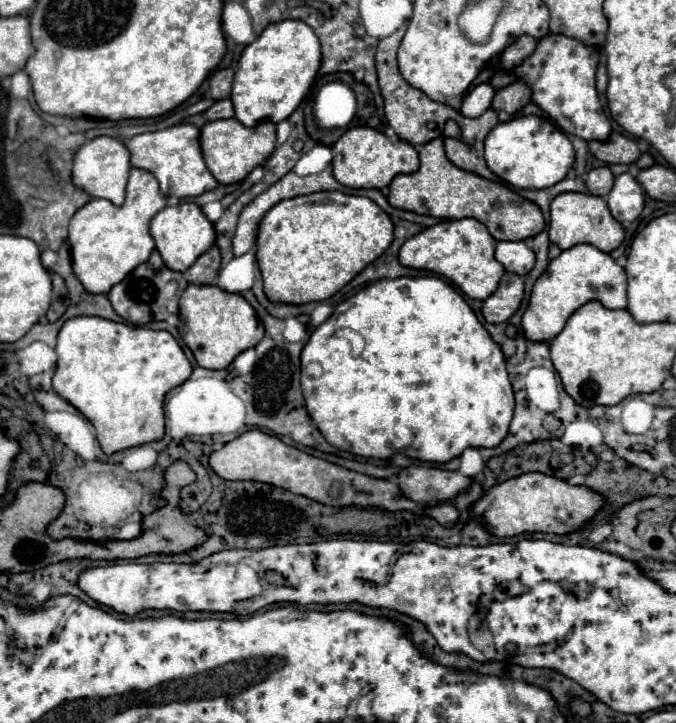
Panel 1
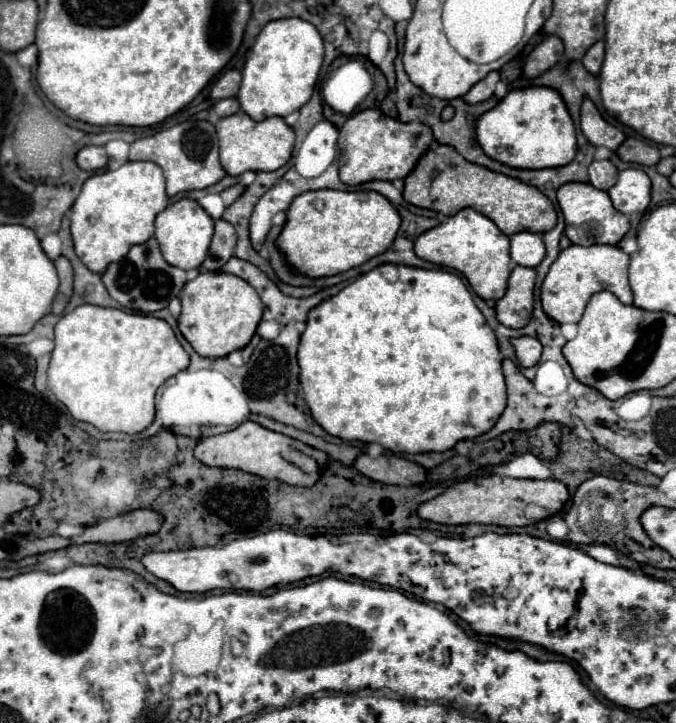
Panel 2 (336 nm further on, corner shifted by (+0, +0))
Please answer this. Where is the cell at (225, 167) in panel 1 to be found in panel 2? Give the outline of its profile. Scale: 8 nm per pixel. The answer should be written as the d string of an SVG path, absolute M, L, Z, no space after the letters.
M240 111L230 117L222 117L216 123L216 133L220 139L220 163L228 175L242 175L246 171L276 171L290 159L294 147L294 131L282 117L252 121Z

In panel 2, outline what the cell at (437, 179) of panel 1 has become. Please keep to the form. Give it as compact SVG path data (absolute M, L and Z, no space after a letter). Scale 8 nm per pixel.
M438 145L434 149L428 149L424 157L420 157L416 169L404 179L402 193L408 203L440 211L444 215L456 215L460 209L472 207L478 213L486 215L490 221L494 221L504 235L514 235L520 231L546 233L556 225L556 209L552 201L536 187L474 165L450 145Z

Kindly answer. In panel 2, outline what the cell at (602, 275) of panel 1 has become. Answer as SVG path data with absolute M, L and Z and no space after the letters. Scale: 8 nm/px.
M570 245L552 263L540 287L540 301L544 313L548 313L548 317L552 317L552 321L560 325L578 323L588 299L598 291L610 291L620 299L620 303L632 305L632 291L628 285L628 263L630 257L616 245Z

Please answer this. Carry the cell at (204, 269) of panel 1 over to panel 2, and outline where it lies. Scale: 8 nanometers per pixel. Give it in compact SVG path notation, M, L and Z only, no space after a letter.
M218 219L214 239L210 243L210 253L208 253L206 261L200 265L200 271L202 273L220 271L228 263L228 259L234 255L234 247L236 247L236 231L234 231L234 227L228 221Z

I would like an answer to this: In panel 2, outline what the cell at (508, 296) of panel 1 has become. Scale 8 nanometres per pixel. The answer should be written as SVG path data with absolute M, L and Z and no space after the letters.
M516 267L508 279L508 291L496 301L496 317L502 325L520 329L530 321L534 305L536 271L530 267Z

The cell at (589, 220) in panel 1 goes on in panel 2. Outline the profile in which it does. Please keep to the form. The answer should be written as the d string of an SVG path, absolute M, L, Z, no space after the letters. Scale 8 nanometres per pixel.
M568 183L558 189L558 205L566 223L566 237L574 245L618 245L618 241L628 233L630 221L624 213L612 207L612 201L606 191L594 189L590 183Z

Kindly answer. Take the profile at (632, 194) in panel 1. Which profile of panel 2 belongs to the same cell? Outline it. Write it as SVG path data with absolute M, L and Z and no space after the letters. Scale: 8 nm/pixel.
M624 169L608 195L616 211L624 215L642 213L650 203L650 179L642 169Z

